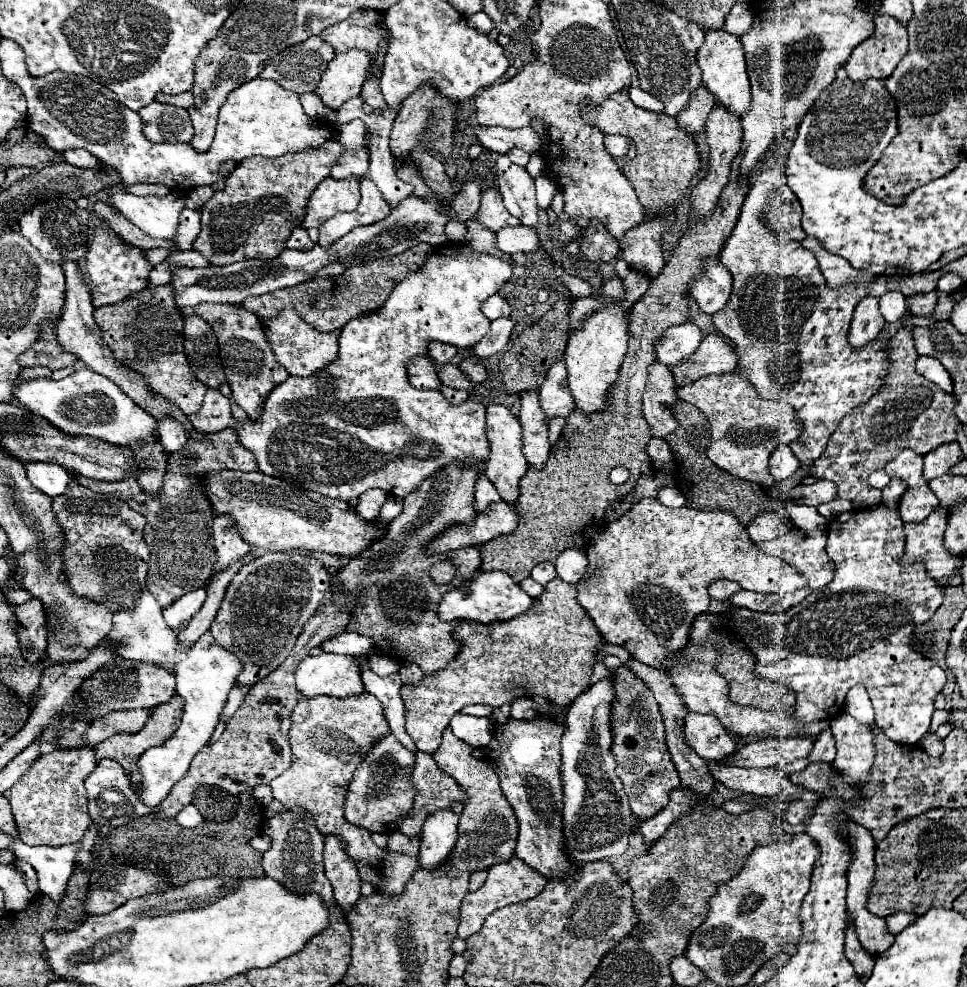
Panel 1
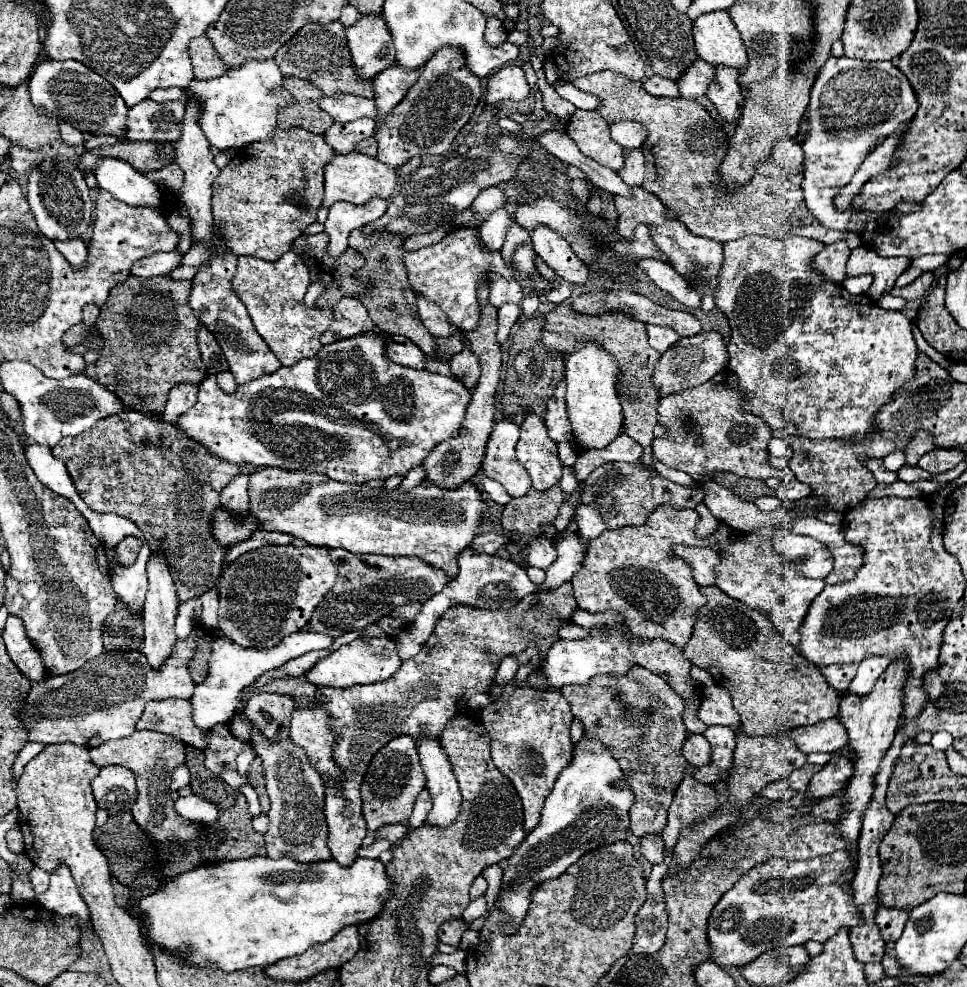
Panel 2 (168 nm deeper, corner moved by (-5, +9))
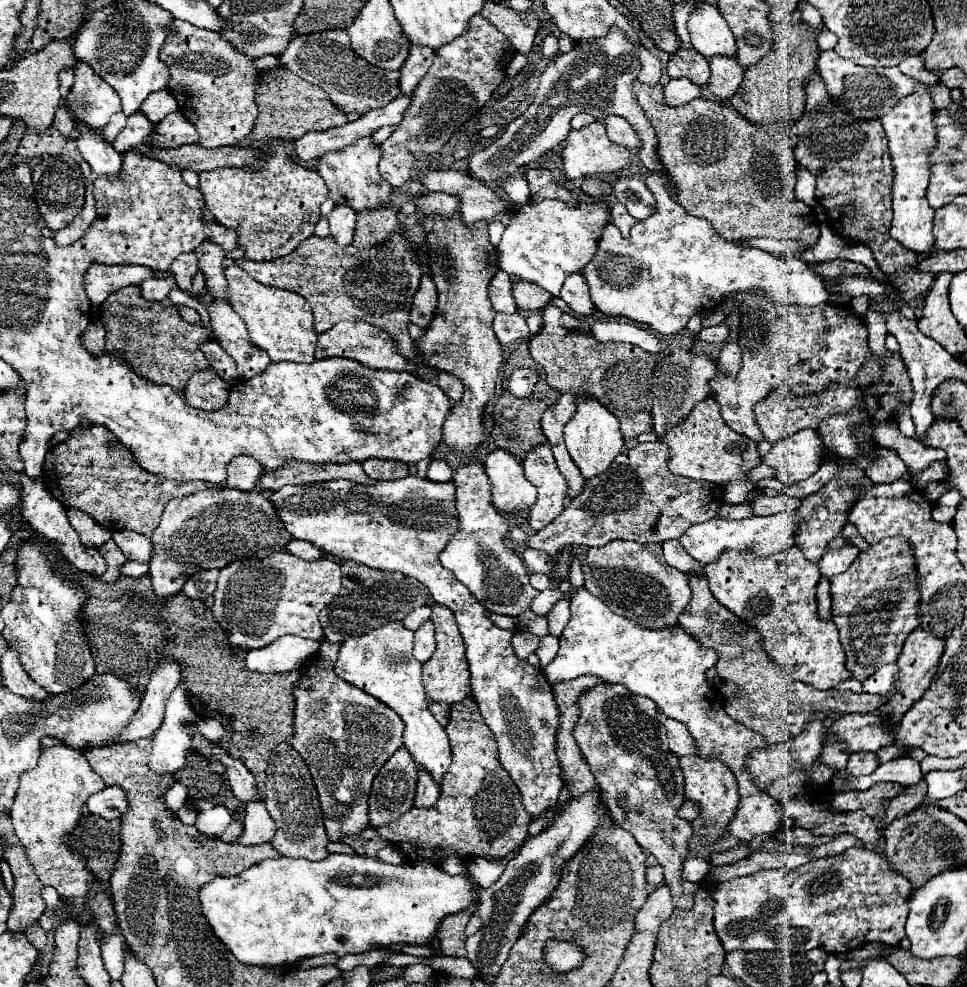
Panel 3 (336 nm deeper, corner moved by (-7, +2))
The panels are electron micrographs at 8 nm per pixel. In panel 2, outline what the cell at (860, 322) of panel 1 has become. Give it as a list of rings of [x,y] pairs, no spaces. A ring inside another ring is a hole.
[[[861,245],[851,251],[846,264],[848,275],[873,275],[873,284],[867,292],[868,297],[878,301],[880,297],[888,295],[898,279],[898,275],[910,265],[910,259],[894,257],[886,259],[876,255],[870,247]]]

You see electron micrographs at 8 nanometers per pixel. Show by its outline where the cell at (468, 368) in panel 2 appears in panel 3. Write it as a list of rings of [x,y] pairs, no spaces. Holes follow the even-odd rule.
[[[438,372],[438,374],[436,374],[436,384],[444,390],[444,394],[446,394],[452,402],[458,402],[458,400],[462,398],[462,394],[464,394],[464,386],[462,386],[462,382],[458,382],[456,376]]]

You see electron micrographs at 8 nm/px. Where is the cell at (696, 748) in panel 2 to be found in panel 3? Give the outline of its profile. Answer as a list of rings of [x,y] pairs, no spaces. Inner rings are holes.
[[[656,710],[660,722],[664,724],[664,728],[668,730],[668,742],[670,742],[670,750],[676,756],[686,756],[686,754],[694,754],[696,752],[696,742],[692,742],[690,732],[686,732],[686,726],[682,726],[678,720],[670,720],[666,718],[666,714],[662,714],[662,710]]]

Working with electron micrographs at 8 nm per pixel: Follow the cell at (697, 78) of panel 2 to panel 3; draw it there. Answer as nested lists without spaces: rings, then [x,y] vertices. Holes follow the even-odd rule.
[[[678,48],[670,60],[668,60],[668,68],[666,68],[670,78],[690,78],[694,80],[694,84],[704,86],[710,78],[710,68],[708,68],[708,60],[698,54],[694,48]]]

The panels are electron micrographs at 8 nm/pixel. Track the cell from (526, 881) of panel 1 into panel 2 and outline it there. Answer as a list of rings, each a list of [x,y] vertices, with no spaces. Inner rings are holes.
[[[480,895],[480,897],[474,899],[474,901],[468,905],[468,909],[462,913],[462,919],[464,919],[464,923],[472,923],[472,921],[476,921],[478,917],[482,917],[486,911],[488,911],[486,895]]]

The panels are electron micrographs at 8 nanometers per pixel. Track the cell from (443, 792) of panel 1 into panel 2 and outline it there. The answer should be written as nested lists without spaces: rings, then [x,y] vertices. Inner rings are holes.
[[[423,791],[416,800],[412,817],[408,819],[408,827],[410,827],[410,829],[416,829],[416,827],[424,825],[424,821],[426,821],[426,817],[428,817],[428,813],[430,813],[432,808],[431,797],[429,795],[423,796]]]

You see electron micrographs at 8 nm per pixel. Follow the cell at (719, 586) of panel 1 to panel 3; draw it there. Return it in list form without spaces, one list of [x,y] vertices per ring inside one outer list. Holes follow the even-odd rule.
[[[670,540],[670,542],[662,542],[662,550],[664,550],[664,558],[670,566],[674,566],[676,570],[684,572],[684,574],[704,574],[704,564],[696,562],[692,556],[686,554],[686,550],[682,548],[682,544],[678,540]]]

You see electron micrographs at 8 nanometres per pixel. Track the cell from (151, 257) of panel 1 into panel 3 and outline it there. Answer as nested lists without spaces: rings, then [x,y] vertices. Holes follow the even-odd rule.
[[[182,254],[170,266],[170,274],[174,276],[176,286],[184,294],[190,294],[190,284],[192,284],[192,278],[196,272],[198,272],[198,258],[194,254]]]

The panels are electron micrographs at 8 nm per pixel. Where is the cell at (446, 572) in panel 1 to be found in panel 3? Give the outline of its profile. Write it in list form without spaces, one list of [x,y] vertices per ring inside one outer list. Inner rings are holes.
[[[344,560],[340,566],[342,566],[342,588],[334,596],[334,600],[320,612],[324,640],[328,638],[332,644],[344,642],[350,636],[366,634],[378,626],[384,626],[386,622],[404,620],[408,612],[430,602],[426,586],[400,572],[382,572],[352,560]]]

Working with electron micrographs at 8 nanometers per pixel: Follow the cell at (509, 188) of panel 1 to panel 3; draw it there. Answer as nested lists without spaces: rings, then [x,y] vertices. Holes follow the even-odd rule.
[[[572,274],[566,278],[560,298],[578,314],[578,316],[590,316],[594,312],[594,304],[590,302],[588,284],[582,274]]]

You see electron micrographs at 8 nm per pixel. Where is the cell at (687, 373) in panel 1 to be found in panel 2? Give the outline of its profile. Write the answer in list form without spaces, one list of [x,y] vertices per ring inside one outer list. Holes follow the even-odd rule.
[[[702,331],[694,337],[682,337],[676,345],[662,353],[662,359],[656,363],[654,369],[654,385],[660,389],[660,395],[666,397],[670,393],[682,391],[686,387],[696,387],[708,379],[712,379],[718,371],[726,369],[728,365],[728,349],[720,331]]]

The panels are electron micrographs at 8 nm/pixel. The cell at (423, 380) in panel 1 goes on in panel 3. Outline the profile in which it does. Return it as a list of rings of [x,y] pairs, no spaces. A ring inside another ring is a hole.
[[[362,320],[338,322],[336,326],[332,326],[330,330],[322,332],[318,336],[316,358],[320,360],[320,358],[334,358],[334,356],[358,360],[360,364],[374,368],[374,370],[406,370],[406,360],[404,360],[404,356],[398,354],[392,338],[384,330],[380,330],[368,322],[362,322]]]

